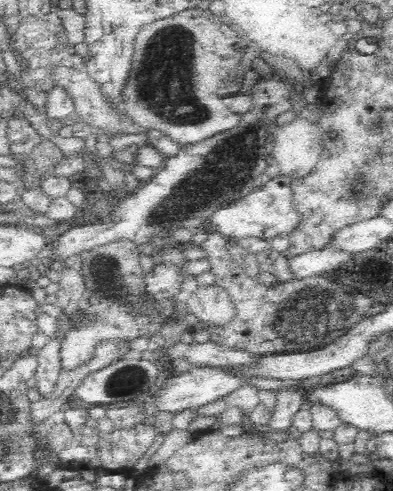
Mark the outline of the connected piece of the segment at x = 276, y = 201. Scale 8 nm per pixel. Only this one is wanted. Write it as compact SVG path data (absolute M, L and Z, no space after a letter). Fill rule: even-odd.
M281 175L276 178L263 178L246 196L216 208L209 217L207 227L220 236L233 240L254 236L270 241L277 235L285 236L296 226L300 218L292 206L290 183L290 178Z

